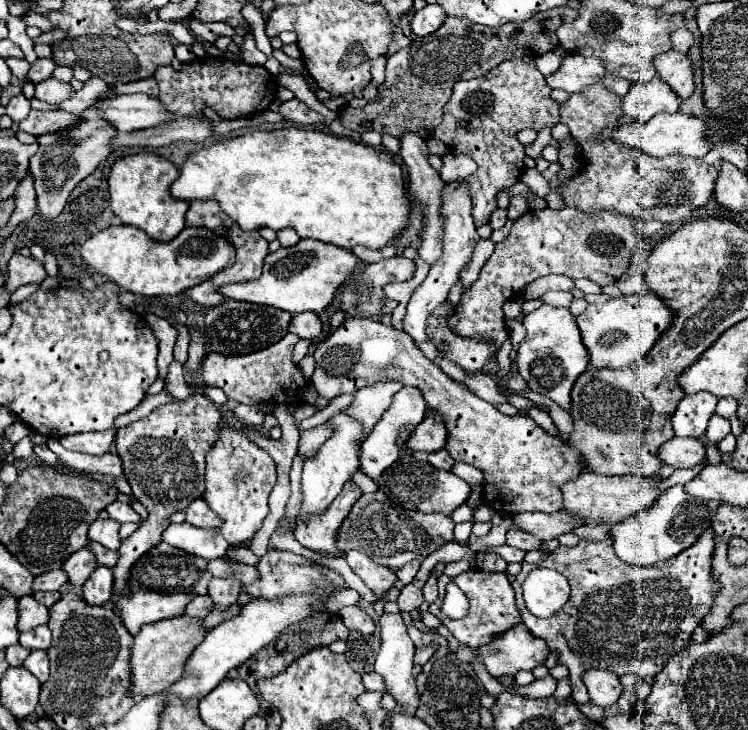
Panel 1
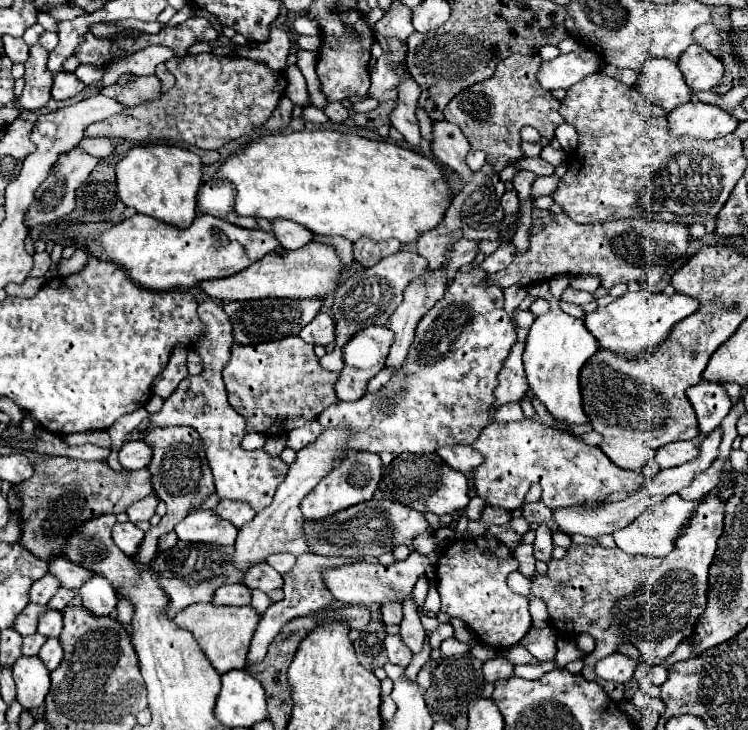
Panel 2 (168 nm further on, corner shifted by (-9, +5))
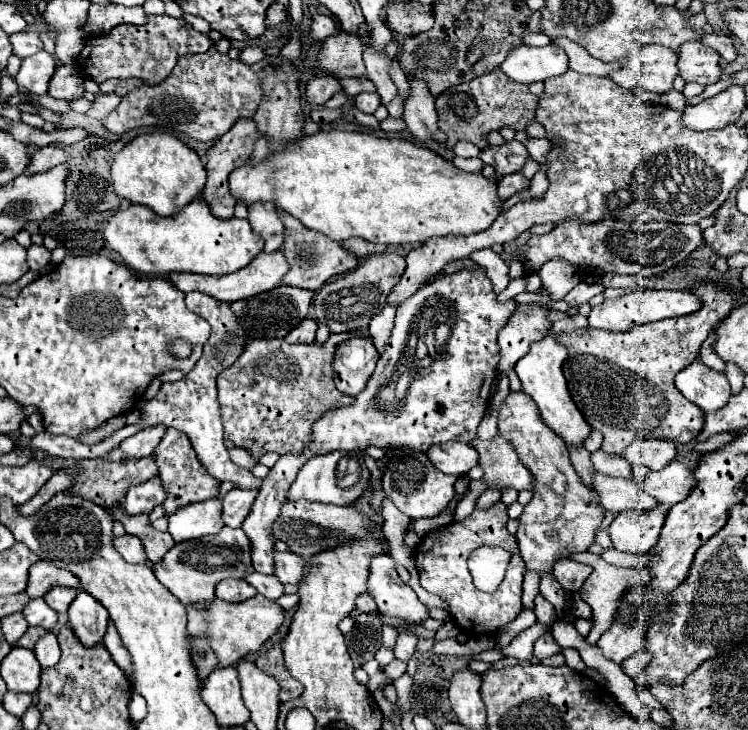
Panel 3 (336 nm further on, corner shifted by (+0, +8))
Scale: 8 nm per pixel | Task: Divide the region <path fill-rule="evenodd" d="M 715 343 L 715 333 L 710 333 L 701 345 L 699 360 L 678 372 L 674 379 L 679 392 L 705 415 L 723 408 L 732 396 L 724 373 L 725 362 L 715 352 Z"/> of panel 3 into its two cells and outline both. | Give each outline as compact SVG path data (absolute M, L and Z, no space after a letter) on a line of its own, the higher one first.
M710 333L708 339L701 345L699 361L706 364L706 366L709 366L709 368L724 372L725 362L724 360L721 360L721 357L715 352L715 343L715 333Z
M699 360L678 372L674 384L679 392L689 402L701 408L705 415L723 408L732 396L725 373L709 368Z

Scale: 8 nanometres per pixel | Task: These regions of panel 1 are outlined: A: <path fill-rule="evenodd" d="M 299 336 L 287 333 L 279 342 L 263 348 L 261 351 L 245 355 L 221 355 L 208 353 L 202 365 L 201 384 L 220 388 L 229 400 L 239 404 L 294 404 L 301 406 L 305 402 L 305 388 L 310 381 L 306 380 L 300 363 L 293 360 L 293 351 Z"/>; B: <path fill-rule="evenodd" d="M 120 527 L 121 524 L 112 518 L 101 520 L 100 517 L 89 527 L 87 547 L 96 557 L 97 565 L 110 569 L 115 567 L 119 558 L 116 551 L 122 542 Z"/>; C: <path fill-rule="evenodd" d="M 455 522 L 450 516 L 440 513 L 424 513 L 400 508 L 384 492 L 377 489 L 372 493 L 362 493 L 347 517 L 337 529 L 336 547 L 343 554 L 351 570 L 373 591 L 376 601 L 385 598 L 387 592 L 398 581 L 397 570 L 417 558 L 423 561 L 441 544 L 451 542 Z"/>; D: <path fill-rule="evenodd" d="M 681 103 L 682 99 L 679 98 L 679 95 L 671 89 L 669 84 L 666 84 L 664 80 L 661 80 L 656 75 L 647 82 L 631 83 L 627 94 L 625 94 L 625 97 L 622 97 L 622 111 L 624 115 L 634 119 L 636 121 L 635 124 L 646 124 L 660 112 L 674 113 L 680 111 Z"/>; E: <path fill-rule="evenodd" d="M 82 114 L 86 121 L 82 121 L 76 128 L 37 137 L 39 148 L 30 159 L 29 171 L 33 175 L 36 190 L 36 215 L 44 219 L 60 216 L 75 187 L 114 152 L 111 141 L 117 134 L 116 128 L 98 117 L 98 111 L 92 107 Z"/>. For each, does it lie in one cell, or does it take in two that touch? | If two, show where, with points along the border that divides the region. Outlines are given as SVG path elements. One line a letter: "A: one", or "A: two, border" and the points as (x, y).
A: one
B: two, border (89, 539), (95, 540), (104, 547), (115, 551)
C: two, border (343, 554), (352, 549), (357, 549), (375, 563), (385, 565), (394, 571)
D: one
E: one

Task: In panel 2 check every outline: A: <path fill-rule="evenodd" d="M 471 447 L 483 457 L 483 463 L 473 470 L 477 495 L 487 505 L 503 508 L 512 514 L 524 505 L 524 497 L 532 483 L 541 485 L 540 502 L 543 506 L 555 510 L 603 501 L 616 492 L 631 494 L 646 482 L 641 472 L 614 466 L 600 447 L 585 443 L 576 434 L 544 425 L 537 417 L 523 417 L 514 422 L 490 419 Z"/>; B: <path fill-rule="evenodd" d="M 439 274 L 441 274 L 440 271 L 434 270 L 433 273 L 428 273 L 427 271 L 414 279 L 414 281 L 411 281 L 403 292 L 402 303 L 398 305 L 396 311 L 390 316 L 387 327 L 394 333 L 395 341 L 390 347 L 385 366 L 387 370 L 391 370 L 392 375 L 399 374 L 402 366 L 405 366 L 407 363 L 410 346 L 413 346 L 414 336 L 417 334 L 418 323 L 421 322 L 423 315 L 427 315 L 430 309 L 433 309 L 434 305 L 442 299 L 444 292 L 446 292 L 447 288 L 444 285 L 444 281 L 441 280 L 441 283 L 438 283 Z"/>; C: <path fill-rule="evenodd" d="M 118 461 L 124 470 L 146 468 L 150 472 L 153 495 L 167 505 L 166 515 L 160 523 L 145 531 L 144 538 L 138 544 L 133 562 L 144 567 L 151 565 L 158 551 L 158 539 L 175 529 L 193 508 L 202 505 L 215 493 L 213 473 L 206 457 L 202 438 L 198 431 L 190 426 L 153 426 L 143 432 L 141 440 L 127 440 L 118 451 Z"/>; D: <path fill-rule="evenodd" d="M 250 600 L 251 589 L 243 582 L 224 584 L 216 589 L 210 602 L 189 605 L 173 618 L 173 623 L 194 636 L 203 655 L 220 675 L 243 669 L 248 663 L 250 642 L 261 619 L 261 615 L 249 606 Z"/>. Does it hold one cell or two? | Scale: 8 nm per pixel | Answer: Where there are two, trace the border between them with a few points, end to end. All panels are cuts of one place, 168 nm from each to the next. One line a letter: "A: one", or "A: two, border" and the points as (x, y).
A: one
B: one
C: two, border (140, 441), (143, 441), (152, 452), (150, 460), (145, 467)
D: two, border (209, 602), (219, 605), (248, 605)

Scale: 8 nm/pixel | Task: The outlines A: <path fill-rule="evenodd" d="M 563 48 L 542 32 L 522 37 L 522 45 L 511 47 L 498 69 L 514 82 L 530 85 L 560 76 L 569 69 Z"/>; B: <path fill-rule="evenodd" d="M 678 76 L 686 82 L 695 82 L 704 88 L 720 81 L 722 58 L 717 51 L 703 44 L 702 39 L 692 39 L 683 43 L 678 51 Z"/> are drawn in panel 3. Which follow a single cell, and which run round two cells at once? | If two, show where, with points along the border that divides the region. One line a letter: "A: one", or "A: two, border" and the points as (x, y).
A: two, border (551, 41), (541, 46), (522, 45)
B: one

